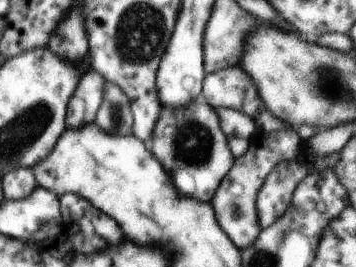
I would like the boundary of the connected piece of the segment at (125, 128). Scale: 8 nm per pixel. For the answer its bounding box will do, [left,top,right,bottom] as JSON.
[93,81,134,135]

